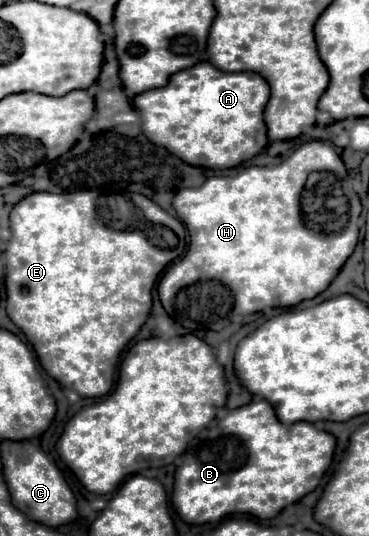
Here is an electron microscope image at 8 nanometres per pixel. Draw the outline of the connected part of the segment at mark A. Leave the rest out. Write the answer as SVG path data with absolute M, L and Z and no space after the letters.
M199 62L187 70L173 74L163 88L153 88L149 92L141 92L133 98L133 108L141 118L143 134L163 148L167 148L173 156L181 158L191 166L203 168L233 168L267 146L267 130L263 122L263 108L269 100L267 82L255 72L221 72L209 62Z

